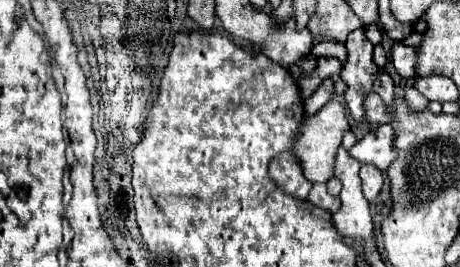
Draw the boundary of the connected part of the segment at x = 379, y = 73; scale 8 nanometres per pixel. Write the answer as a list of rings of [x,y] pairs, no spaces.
[[[358,28],[354,32],[350,32],[350,36],[346,38],[346,62],[342,64],[342,72],[340,72],[340,78],[348,84],[348,90],[344,92],[344,98],[346,98],[346,108],[350,112],[350,116],[354,120],[360,120],[362,114],[364,114],[364,108],[362,108],[362,102],[364,102],[364,96],[374,90],[378,92],[382,98],[384,98],[384,104],[392,104],[394,100],[394,82],[392,78],[386,74],[386,70],[382,70],[374,60],[372,60],[372,44],[368,42],[368,38],[364,36],[364,28]]]

